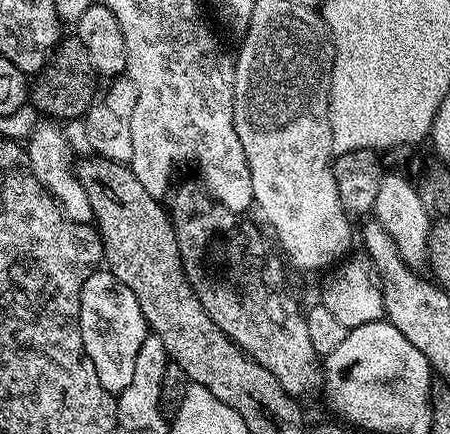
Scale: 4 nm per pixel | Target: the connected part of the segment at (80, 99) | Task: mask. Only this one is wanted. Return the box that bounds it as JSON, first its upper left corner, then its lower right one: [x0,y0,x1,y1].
[28,36,96,124]

